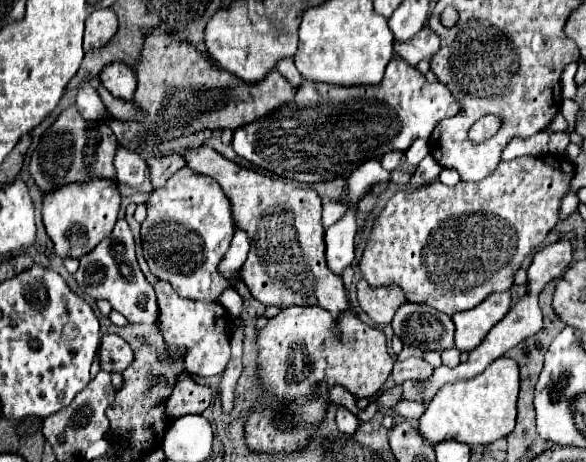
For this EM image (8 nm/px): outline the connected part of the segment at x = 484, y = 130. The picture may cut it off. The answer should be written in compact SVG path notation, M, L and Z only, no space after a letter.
M493 114L483 116L481 120L477 120L477 122L471 126L469 138L473 138L473 140L477 140L477 138L487 140L487 138L491 138L493 134L497 134L497 130L501 128L501 122L503 122L503 120L501 120L499 116L493 116Z

